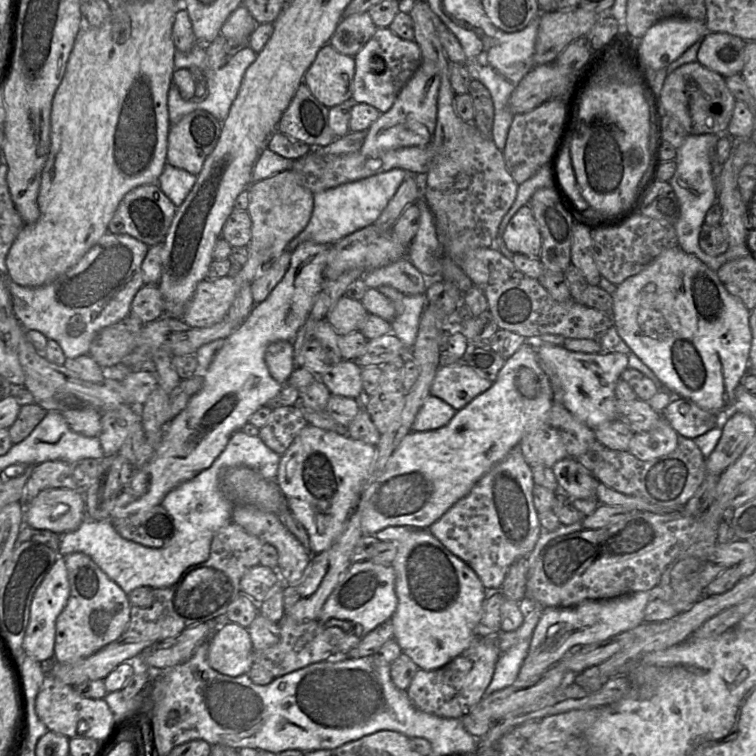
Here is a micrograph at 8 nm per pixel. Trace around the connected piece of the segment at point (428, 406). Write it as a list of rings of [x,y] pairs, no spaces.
[[[429,395],[418,411],[412,431],[429,431],[445,426],[457,411],[438,397]]]

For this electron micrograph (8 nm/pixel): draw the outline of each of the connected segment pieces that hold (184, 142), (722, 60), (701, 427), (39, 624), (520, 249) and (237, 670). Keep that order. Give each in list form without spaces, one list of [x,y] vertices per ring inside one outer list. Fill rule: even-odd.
[[[195,110],[170,126],[166,162],[198,175],[221,133],[221,121],[205,110]]]
[[[709,32],[702,39],[697,61],[723,77],[741,74],[746,41],[727,33]]]
[[[673,397],[671,403],[661,412],[672,428],[680,435],[696,439],[717,427],[717,412],[709,412],[692,401]]]
[[[58,556],[36,589],[30,606],[30,619],[23,640],[23,651],[41,663],[54,660],[56,619],[67,604],[70,595],[68,572],[64,556]]]
[[[525,204],[514,214],[508,222],[502,238],[512,253],[539,258],[541,234],[529,204]]]
[[[224,622],[209,638],[207,662],[217,672],[228,676],[248,673],[254,664],[254,649],[248,629]]]

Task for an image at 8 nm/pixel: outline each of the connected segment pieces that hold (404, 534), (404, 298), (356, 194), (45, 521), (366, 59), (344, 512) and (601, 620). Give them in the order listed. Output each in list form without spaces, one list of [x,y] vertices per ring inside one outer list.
[[[389,526],[374,536],[380,542],[395,542],[398,547],[396,557],[391,563],[396,575],[395,591],[398,598],[396,611],[390,619],[394,629],[393,639],[402,653],[408,655],[419,668],[435,670],[445,666],[477,638],[474,630],[482,617],[483,602],[489,592],[473,569],[451,553],[428,529]]]
[[[379,286],[377,289],[393,302],[396,309],[391,333],[410,351],[416,341],[421,315],[427,306],[425,294],[405,295],[390,286]]]
[[[394,168],[315,193],[309,223],[289,242],[286,250],[293,251],[299,244],[306,241],[333,244],[359,229],[374,224],[407,175],[405,170]]]
[[[48,488],[23,506],[26,526],[59,535],[76,530],[86,517],[82,490]]]
[[[379,27],[355,55],[355,74],[351,100],[354,103],[367,103],[381,114],[387,112],[404,85],[421,65],[423,58],[419,45],[414,40],[404,40],[389,27]]]
[[[311,424],[299,432],[281,456],[275,481],[309,536],[312,555],[330,548],[342,534],[364,487],[374,476],[375,456],[375,446]]]
[[[640,591],[614,598],[587,600],[570,608],[544,607],[516,681],[537,679],[558,663],[574,645],[603,641],[637,627],[644,622],[644,610],[652,599],[653,591]]]

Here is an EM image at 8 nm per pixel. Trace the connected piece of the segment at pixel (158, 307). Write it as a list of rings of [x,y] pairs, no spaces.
[[[144,284],[131,303],[130,314],[144,324],[164,316],[165,303],[157,284]]]

